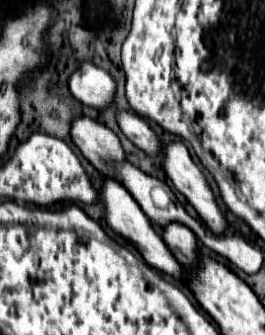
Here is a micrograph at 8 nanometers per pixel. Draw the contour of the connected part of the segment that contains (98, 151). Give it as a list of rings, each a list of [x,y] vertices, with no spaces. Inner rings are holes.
[[[75,116],[71,120],[71,132],[69,134],[71,134],[71,140],[75,142],[75,146],[81,150],[81,154],[103,176],[113,178],[113,176],[109,176],[111,170],[105,170],[105,168],[109,168],[107,166],[109,160],[115,160],[115,162],[125,160],[119,138],[107,126],[99,124],[97,120],[93,120],[89,116]]]

